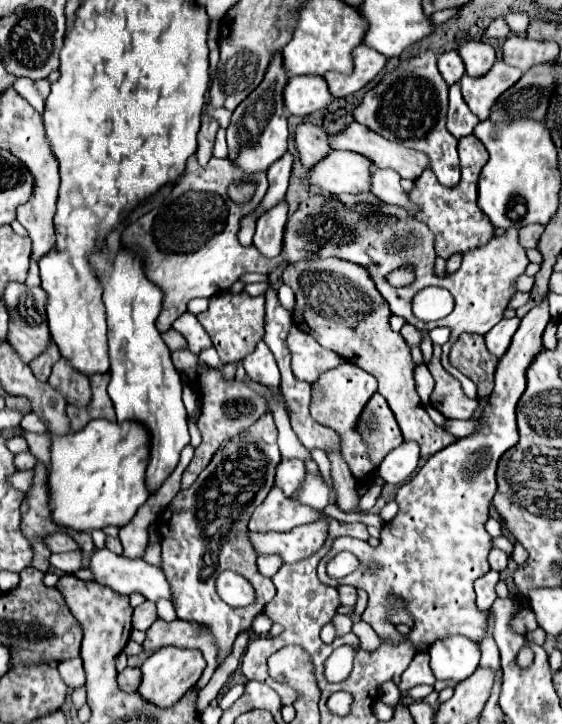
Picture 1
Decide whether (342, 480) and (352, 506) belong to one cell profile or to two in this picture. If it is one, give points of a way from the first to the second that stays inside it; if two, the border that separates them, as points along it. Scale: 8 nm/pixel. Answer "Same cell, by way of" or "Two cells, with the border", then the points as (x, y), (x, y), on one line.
Same cell, by way of (346, 493)

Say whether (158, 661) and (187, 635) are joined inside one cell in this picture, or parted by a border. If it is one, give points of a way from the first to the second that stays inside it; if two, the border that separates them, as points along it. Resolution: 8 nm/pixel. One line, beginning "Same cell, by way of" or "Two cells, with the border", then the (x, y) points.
Two cells, with the border (153, 652), (158, 652), (161, 648), (166, 647), (201, 650), (206, 660), (206, 668), (194, 689)

